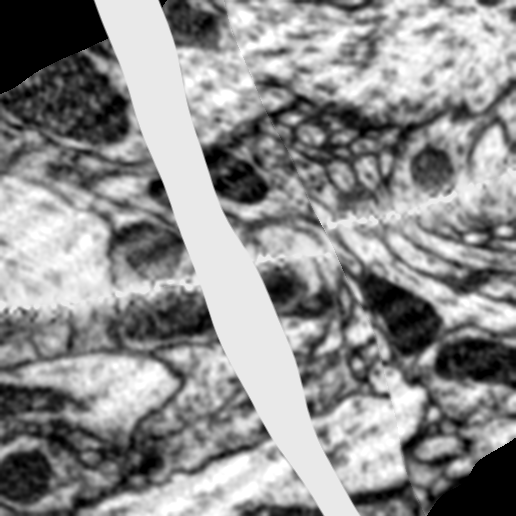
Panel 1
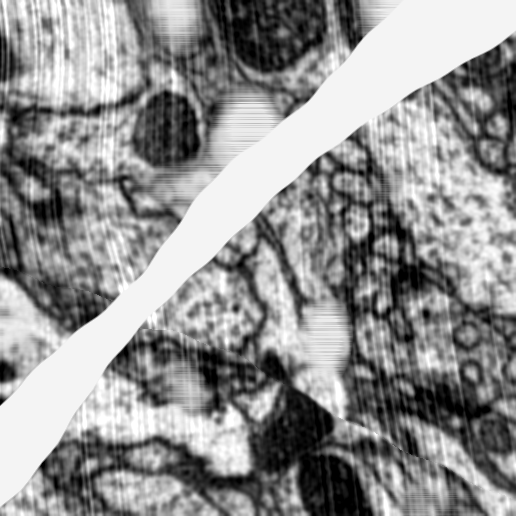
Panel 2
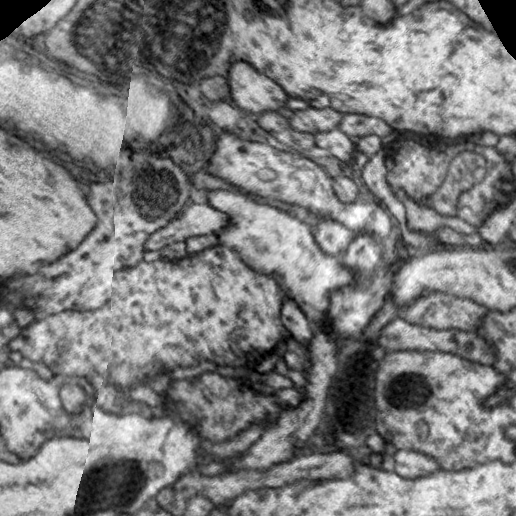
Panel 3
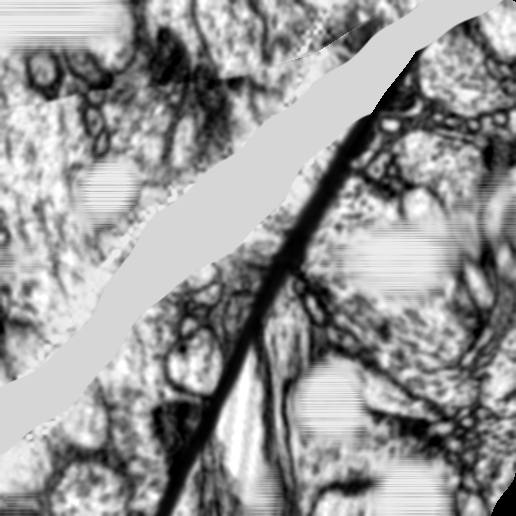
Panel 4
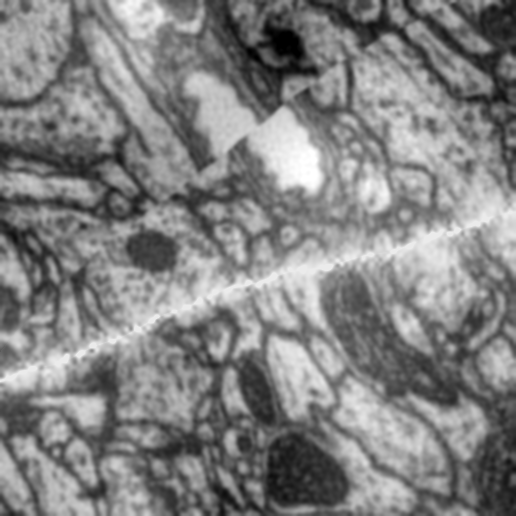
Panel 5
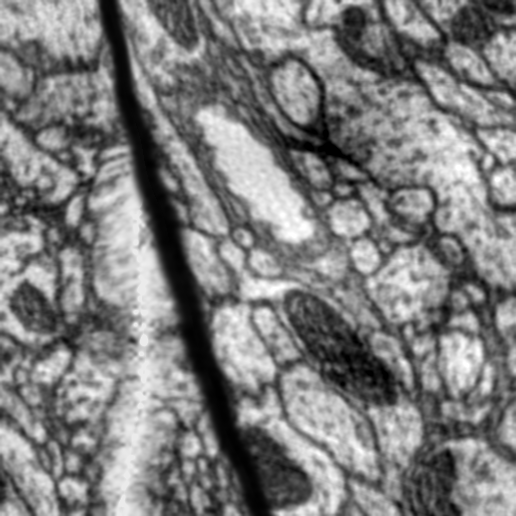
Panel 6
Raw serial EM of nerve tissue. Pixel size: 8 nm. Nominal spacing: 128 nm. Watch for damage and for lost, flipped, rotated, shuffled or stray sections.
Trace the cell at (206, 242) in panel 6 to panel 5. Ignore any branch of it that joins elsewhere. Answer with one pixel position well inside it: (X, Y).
(275, 312)

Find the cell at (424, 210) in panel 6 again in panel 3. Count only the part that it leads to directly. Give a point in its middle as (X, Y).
(322, 120)

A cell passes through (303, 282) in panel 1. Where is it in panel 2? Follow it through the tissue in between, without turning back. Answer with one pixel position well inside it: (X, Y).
(143, 202)

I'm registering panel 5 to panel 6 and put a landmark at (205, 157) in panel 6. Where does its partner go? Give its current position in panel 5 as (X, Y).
(251, 161)

